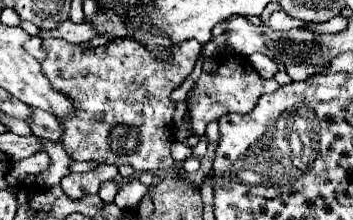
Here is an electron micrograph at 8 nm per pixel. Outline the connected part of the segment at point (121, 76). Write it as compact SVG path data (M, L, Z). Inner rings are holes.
M46 38L42 42L42 50L46 52L46 58L42 62L42 70L46 78L52 82L54 90L64 92L74 100L74 106L78 106L76 116L62 120L62 128L64 128L62 144L74 160L94 160L114 166L130 164L136 172L156 172L170 168L174 164L170 156L170 146L174 140L172 114L176 104L170 100L170 92L178 88L192 72L202 50L198 42L190 40L174 46L172 62L166 64L158 62L140 42L134 42L132 38L122 38L108 46L98 46L92 50L84 50L80 44L70 44L66 40Z

